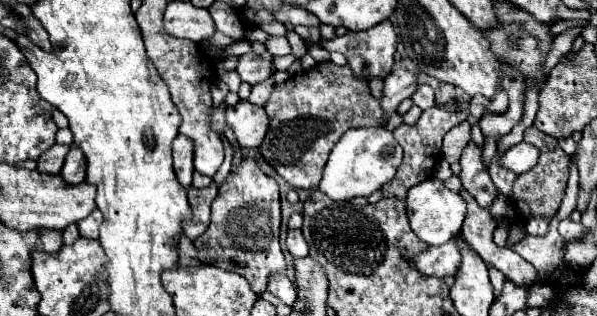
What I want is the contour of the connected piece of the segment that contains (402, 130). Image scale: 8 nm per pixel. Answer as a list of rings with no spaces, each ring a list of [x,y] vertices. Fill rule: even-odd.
[[[431,107],[431,109],[423,111],[421,119],[419,119],[415,125],[405,125],[405,123],[401,123],[401,125],[393,131],[393,135],[395,135],[395,139],[399,141],[399,145],[403,147],[405,155],[403,155],[403,163],[399,165],[397,175],[393,177],[393,181],[389,181],[387,185],[381,187],[383,197],[391,197],[391,199],[405,201],[407,191],[409,191],[413,185],[417,185],[417,183],[429,179],[429,177],[433,175],[433,171],[435,171],[435,165],[437,165],[439,159],[441,159],[441,141],[443,141],[445,133],[447,133],[451,127],[463,123],[465,119],[467,119],[467,113],[465,113],[465,111],[449,113],[449,111],[441,109],[441,107]]]

